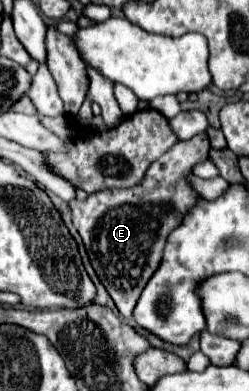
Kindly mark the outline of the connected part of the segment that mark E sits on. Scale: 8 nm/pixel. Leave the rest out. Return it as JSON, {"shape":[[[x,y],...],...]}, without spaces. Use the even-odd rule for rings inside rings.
{"shape":[[[196,134],[190,140],[178,140],[166,154],[162,154],[162,158],[154,162],[154,166],[150,166],[150,170],[146,170],[146,178],[140,182],[144,192],[148,192],[146,196],[140,196],[136,188],[98,190],[88,194],[86,200],[74,198],[68,202],[72,210],[72,224],[82,236],[90,262],[126,320],[132,318],[132,310],[146,282],[160,264],[166,236],[194,206],[194,198],[198,194],[190,188],[186,178],[196,162],[208,158],[208,150],[210,142],[206,134]],[[150,184],[154,186],[152,194]]]}

